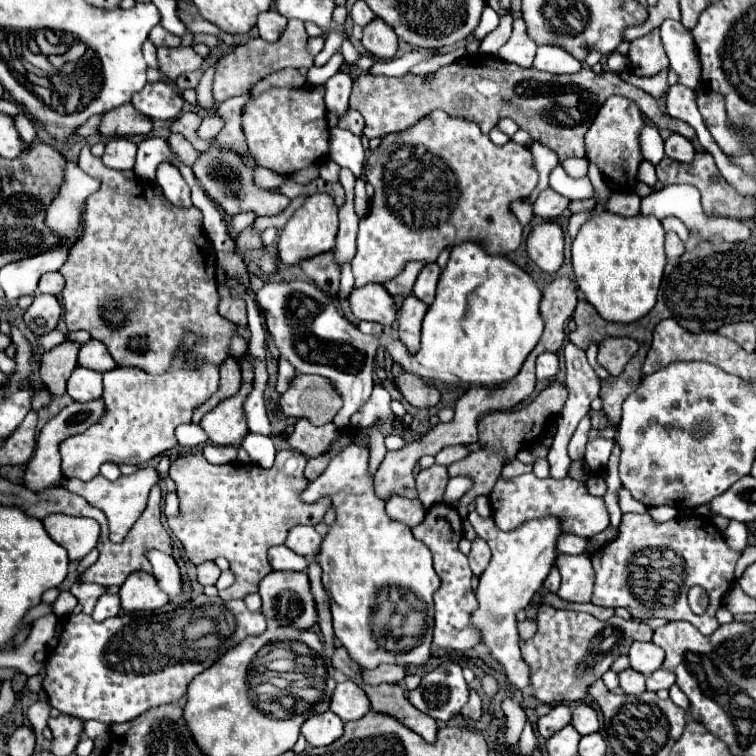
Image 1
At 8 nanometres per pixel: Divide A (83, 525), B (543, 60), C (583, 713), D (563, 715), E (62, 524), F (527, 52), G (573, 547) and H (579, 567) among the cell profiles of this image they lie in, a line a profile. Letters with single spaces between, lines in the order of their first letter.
A E
B
C
D
F
G
H

